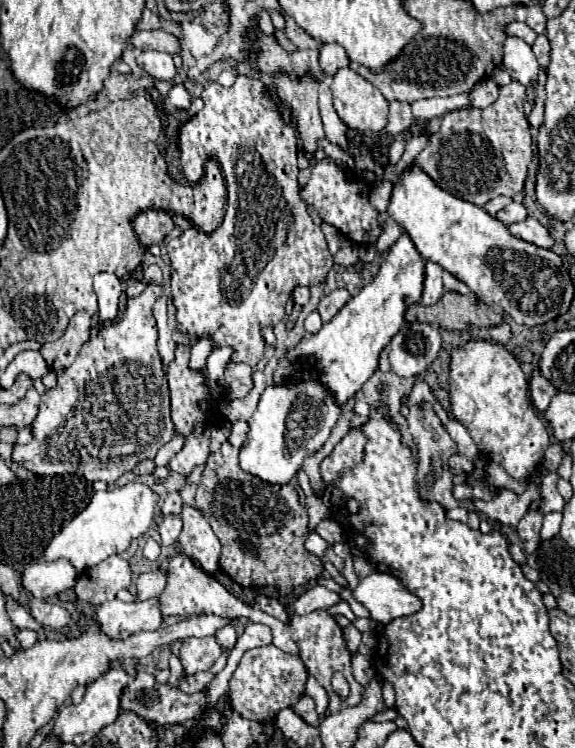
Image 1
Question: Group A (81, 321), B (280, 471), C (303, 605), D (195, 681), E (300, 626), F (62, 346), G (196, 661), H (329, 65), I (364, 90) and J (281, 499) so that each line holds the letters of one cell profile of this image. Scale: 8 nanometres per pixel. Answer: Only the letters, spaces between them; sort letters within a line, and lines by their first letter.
A F
B
C
D
E
G
H
I
J

